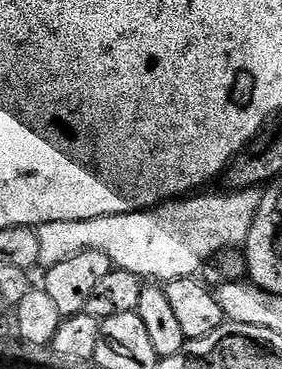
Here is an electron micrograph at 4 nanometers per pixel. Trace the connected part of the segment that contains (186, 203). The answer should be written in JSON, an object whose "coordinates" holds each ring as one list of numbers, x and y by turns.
{"coordinates":[[260,188,224,192,190,195,155,209,144,209,141,213,67,223,43,223,36,226,41,265,48,267,63,263,63,259,71,259,71,255,79,255,84,249,90,249,103,251,103,255,111,258,116,268,157,283,200,274,205,262,210,261,219,250,244,246,253,216,257,214,261,202]]}

